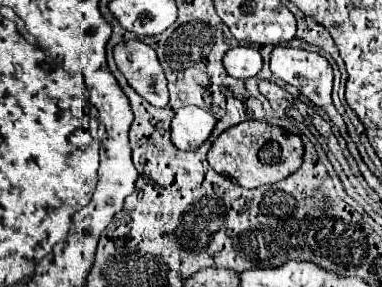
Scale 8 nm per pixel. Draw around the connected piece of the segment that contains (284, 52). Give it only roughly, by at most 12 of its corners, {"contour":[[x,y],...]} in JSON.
{"contour":[[276,46],[270,70],[296,86],[340,128],[356,158],[346,122],[334,108],[332,66],[302,48]]}

